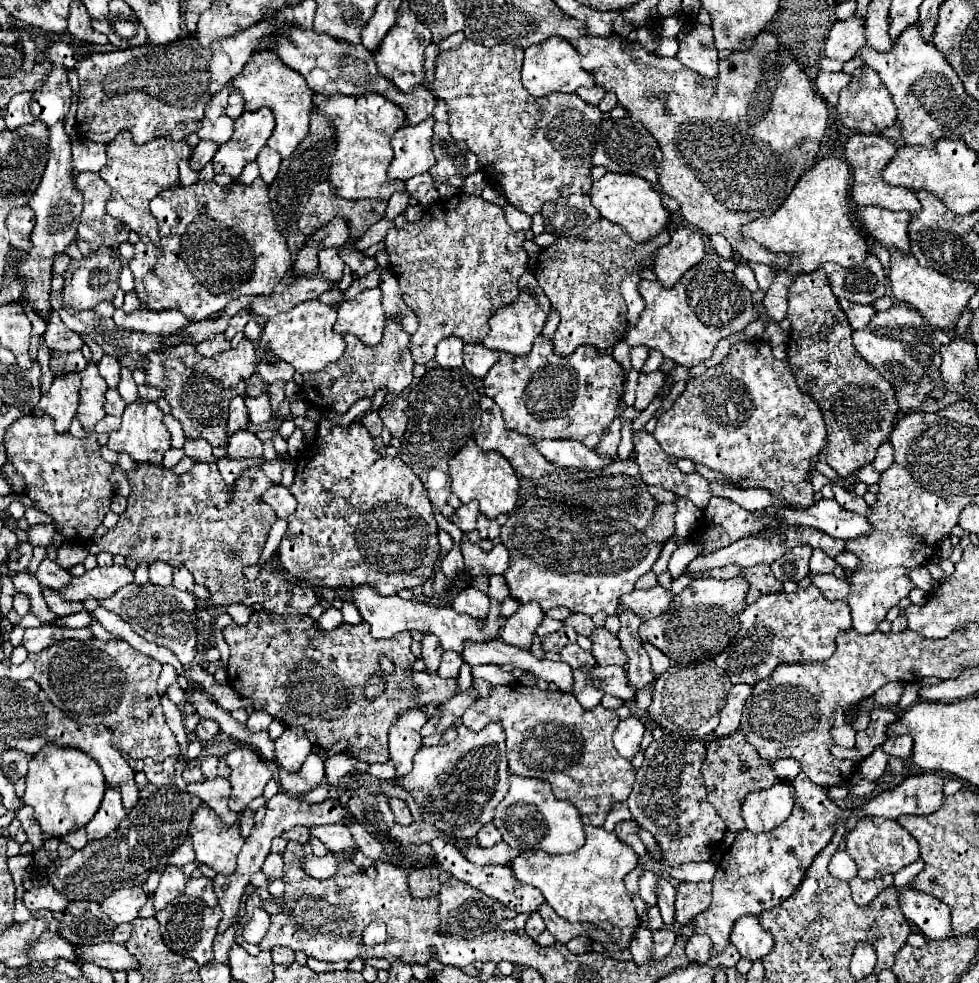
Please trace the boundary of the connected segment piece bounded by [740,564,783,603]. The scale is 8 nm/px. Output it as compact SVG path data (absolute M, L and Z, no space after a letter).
M758 564L743 569L740 577L744 577L750 583L748 597L746 597L748 603L754 603L764 593L776 593L776 591L783 590L782 583L774 577L770 566L766 564Z

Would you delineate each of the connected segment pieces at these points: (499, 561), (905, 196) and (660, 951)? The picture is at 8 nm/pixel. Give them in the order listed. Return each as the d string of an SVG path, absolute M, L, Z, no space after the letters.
M462 539L460 543L464 565L470 575L490 575L490 573L504 573L508 567L508 551L504 545L494 545L490 551L482 551L478 545L468 543Z
M852 135L848 139L844 153L846 153L846 161L850 163L854 171L852 199L856 205L874 205L874 207L884 207L890 211L910 211L910 213L920 211L920 201L910 189L894 187L882 179L882 169L892 161L896 151L898 151L896 145L882 135Z
M662 927L658 931L654 931L654 951L650 955L652 961L658 961L662 957L666 957L676 941L676 931L672 927Z

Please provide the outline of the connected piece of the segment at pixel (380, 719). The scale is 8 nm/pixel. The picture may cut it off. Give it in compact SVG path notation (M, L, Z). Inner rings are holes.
M262 609L262 611L252 611L250 621L248 621L246 625L236 625L236 623L228 625L228 627L222 631L222 635L224 635L224 641L230 645L230 661L228 661L228 669L226 669L226 673L228 673L228 685L230 685L232 689L236 689L240 697L244 697L244 699L248 699L248 701L252 701L252 703L254 703L254 701L266 701L264 711L270 713L274 719L282 721L286 727L304 727L308 739L310 739L312 745L316 745L316 747L330 749L330 747L334 747L340 739L346 739L348 749L350 749L350 753L352 753L354 759L358 759L358 761L368 761L368 763L386 763L386 761L390 761L390 755L388 755L388 731L390 731L390 727L396 723L396 717L400 717L400 713L402 713L404 709L424 709L424 705L416 705L416 697L412 697L412 681L408 681L408 677L412 677L412 665L414 665L414 661L416 661L416 657L414 657L412 651L410 651L410 643L412 643L410 633L398 633L398 635L392 637L392 639L374 639L374 637L370 635L370 625L364 623L364 621L362 621L360 625L340 623L340 627L336 627L336 629L332 629L332 631L324 631L324 629L320 629L318 623L316 623L314 619L310 619L308 615L276 615L276 613L268 613L268 611ZM378 655L386 655L388 659L394 661L394 667L396 667L394 673L384 675L384 673L378 669ZM374 675L378 675L378 677L384 679L384 691L382 691L378 697L374 697L374 701L370 701L370 699L366 699L364 689L366 689L366 681L368 681L370 677L374 677Z

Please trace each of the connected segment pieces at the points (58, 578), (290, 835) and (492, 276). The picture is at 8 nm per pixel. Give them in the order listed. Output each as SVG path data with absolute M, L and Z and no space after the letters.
M44 557L44 561L38 565L38 571L34 573L36 575L36 579L42 583L42 585L46 585L46 587L50 587L50 589L60 589L60 587L64 587L68 581L70 581L70 573L66 571L66 569L62 569L62 567L58 567L52 559L48 559L48 557Z
M296 827L296 829L284 831L282 837L288 839L288 841L290 841L290 839L296 839L296 841L300 841L300 843L304 845L304 843L308 843L308 839L310 839L310 831L308 831L306 827Z
M456 193L428 207L420 221L406 223L402 229L390 229L384 239L388 251L388 269L400 281L404 303L418 315L418 331L410 337L408 349L414 363L428 363L434 357L436 343L444 337L460 337L464 343L480 343L488 333L490 317L518 297L518 279L526 271L528 255L524 251L524 231L514 231L494 203L476 195Z

